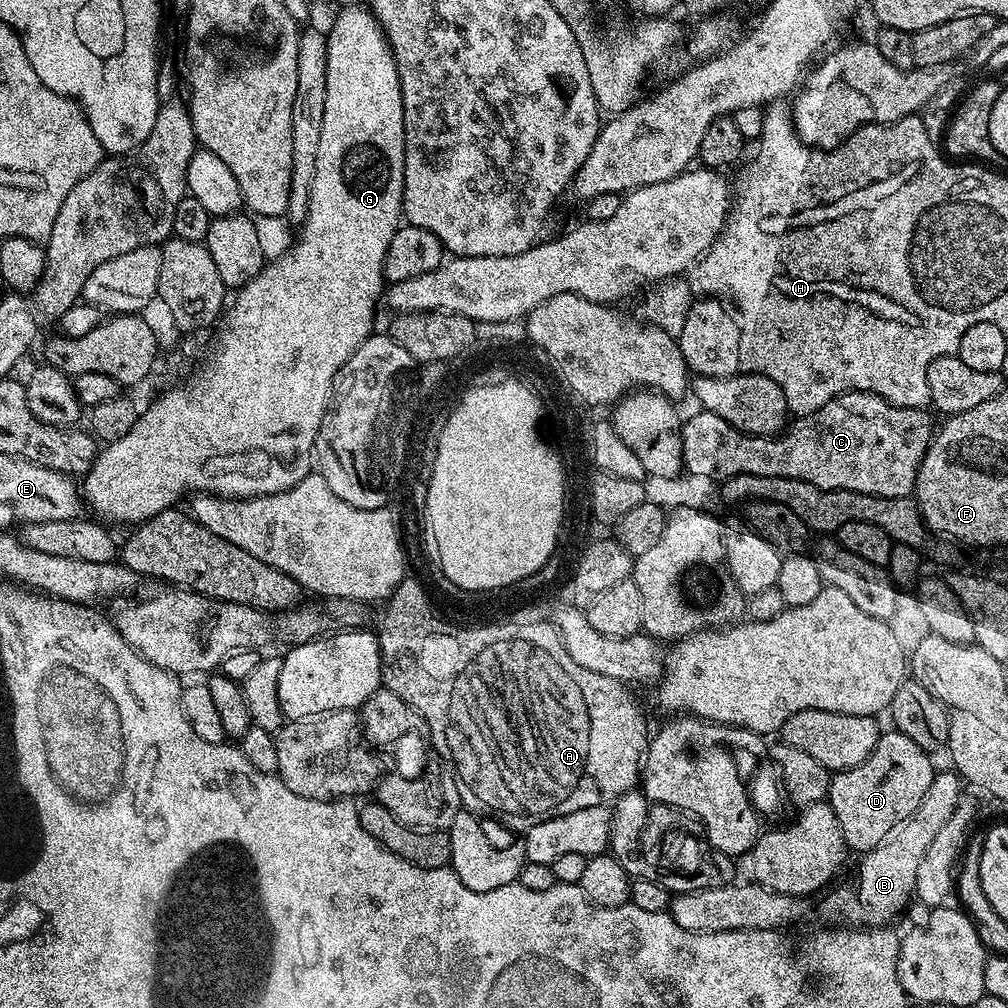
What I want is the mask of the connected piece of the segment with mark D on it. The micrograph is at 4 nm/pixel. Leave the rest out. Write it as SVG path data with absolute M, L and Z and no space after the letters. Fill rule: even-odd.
M889 730L881 735L866 762L832 776L826 803L838 814L842 838L851 851L852 848L856 854L870 851L894 830L894 826L918 810L934 775L928 755L918 742L910 742L906 734Z

